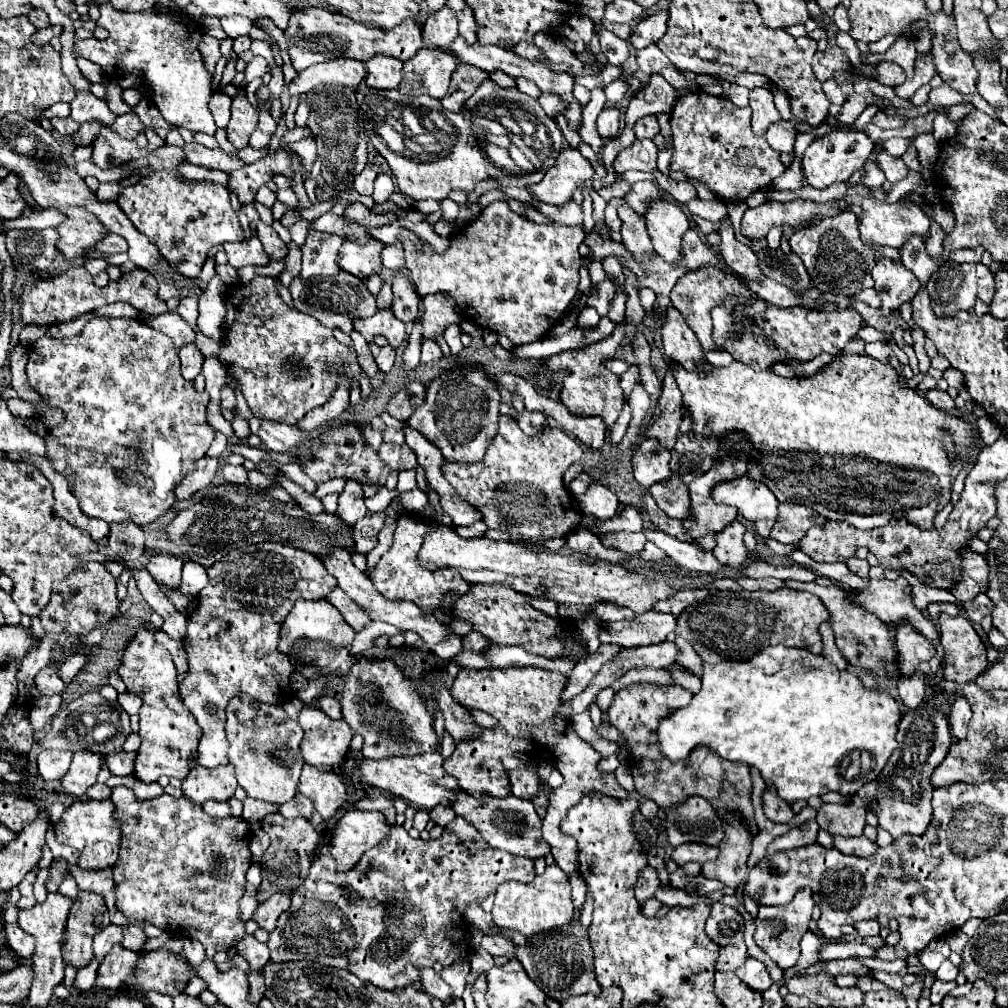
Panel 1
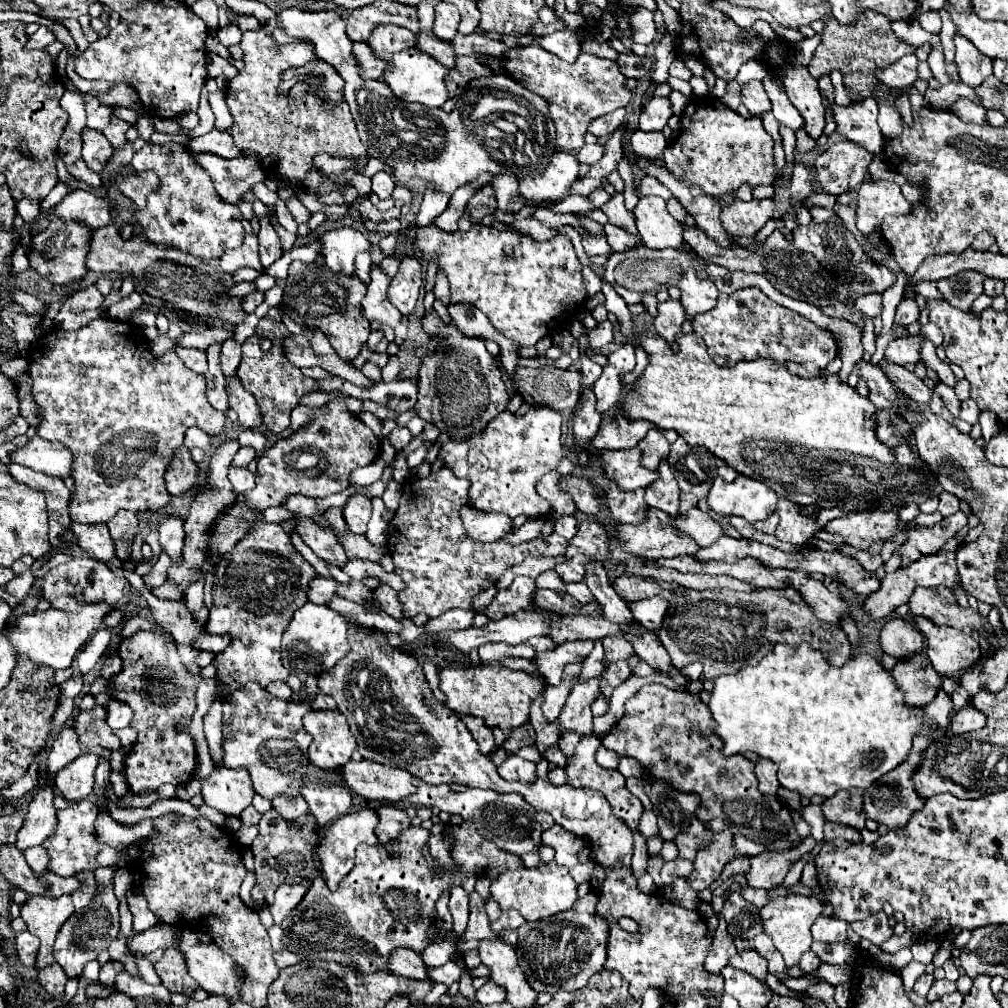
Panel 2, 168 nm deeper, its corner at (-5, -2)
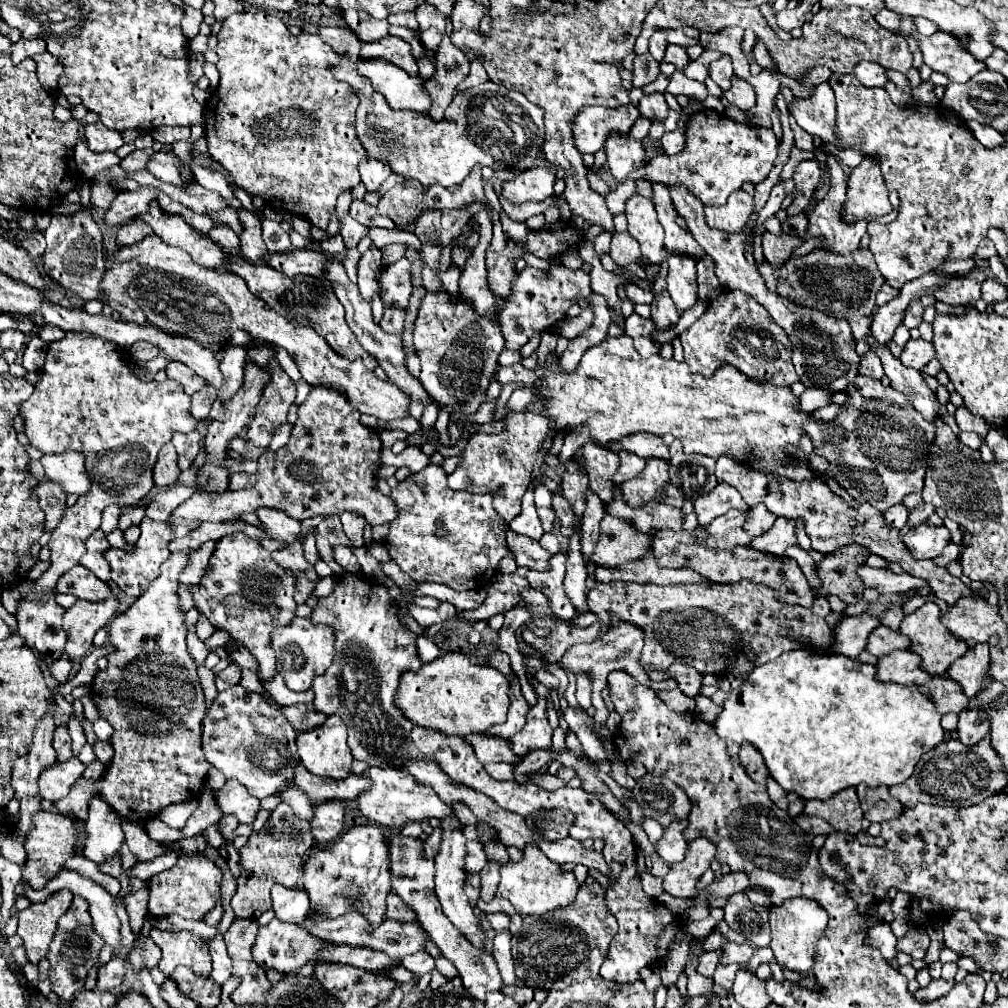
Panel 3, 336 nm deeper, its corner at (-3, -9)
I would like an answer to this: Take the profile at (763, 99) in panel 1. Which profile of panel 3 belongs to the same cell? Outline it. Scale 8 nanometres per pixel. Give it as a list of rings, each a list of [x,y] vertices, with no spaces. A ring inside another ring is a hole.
[[[735,77],[733,89],[729,89],[725,93],[725,97],[729,99],[729,103],[737,105],[743,111],[749,111],[756,104],[756,93],[753,86],[749,85],[745,79],[739,79],[739,77]]]

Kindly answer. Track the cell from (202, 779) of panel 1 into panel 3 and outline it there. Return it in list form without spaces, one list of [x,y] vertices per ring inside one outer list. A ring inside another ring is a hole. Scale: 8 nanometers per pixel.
[[[227,779],[215,793],[215,803],[225,815],[235,815],[239,823],[253,823],[259,811],[259,799],[249,795],[247,789],[235,779]]]

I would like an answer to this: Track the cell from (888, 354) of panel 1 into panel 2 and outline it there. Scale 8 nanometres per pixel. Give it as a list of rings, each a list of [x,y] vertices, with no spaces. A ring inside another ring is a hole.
[[[907,336],[907,338],[899,338],[895,342],[889,344],[889,348],[885,350],[885,358],[889,362],[895,362],[895,364],[919,364],[921,362],[921,356],[919,356],[919,348],[923,344],[925,336]]]

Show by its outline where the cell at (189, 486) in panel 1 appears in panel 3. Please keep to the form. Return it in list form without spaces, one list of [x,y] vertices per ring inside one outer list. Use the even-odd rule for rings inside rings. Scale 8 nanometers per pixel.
[[[167,443],[161,451],[159,451],[159,461],[155,463],[153,469],[153,479],[157,487],[173,487],[181,475],[181,469],[177,465],[177,451],[171,443]]]

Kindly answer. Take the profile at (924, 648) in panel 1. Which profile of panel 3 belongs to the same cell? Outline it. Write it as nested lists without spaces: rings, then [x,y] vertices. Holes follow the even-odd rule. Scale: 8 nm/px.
[[[881,625],[879,629],[875,629],[869,637],[869,645],[867,645],[867,651],[873,653],[875,657],[883,657],[883,655],[889,655],[897,649],[903,649],[907,651],[911,647],[911,641],[909,637],[905,637],[901,631],[893,631],[885,625]]]

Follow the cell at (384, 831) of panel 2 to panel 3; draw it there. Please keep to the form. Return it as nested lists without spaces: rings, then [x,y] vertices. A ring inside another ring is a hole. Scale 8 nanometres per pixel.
[[[391,831],[389,833],[389,863],[391,863],[391,885],[393,885],[395,893],[399,893],[403,897],[403,901],[415,909],[419,923],[431,935],[433,943],[457,967],[467,991],[475,999],[481,1001],[484,1001],[487,992],[500,991],[503,979],[499,975],[495,957],[489,955],[487,951],[467,945],[467,941],[463,941],[463,937],[459,937],[459,933],[455,933],[455,927],[451,925],[451,921],[447,921],[447,917],[443,917],[443,911],[439,909],[439,899],[435,895],[435,883],[433,883],[435,863],[433,863],[433,859],[425,857],[423,841],[419,837],[405,837],[401,833]]]

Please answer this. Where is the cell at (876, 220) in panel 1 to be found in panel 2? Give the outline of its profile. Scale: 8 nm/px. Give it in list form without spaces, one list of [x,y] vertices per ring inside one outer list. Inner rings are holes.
[[[865,180],[863,186],[857,190],[857,228],[863,234],[869,234],[873,228],[879,228],[881,218],[891,216],[891,214],[909,214],[911,212],[911,204],[903,198],[901,188],[895,182],[889,180]]]

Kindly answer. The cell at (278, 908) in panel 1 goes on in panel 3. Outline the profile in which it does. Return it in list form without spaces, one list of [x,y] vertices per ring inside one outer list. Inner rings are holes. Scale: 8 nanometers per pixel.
[[[275,885],[271,889],[273,911],[279,921],[287,923],[303,923],[309,913],[309,897],[303,889],[289,889],[283,885]]]

